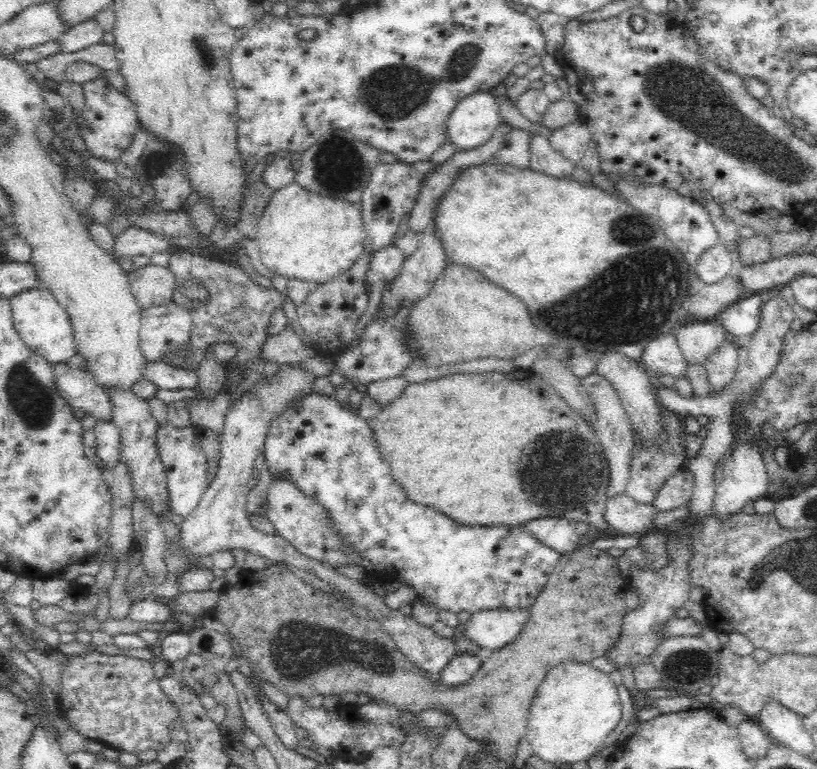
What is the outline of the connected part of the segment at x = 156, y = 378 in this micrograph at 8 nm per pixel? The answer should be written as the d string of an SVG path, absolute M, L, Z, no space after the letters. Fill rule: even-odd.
M152 361L145 364L142 378L150 380L158 389L198 388L197 371L189 368L172 367L170 363Z

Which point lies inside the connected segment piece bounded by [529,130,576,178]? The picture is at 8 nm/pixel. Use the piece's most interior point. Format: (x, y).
(543, 159)

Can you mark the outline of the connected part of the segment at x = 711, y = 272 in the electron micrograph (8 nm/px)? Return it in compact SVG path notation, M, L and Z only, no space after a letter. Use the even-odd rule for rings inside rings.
M722 243L712 246L705 254L700 256L695 271L697 278L705 284L714 284L733 273L736 265L731 253Z

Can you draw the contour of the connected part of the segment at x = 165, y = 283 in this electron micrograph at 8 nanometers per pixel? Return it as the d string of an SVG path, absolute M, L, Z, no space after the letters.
M150 263L139 269L134 268L127 275L132 294L141 310L173 300L176 281L169 268Z

